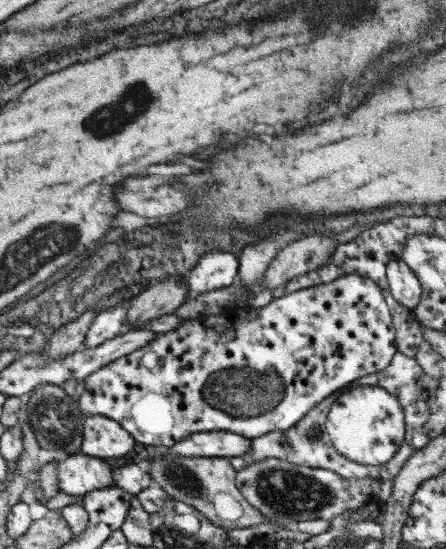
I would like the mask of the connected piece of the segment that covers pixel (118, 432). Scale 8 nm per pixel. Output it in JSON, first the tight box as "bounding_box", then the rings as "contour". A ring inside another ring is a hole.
{"bounding_box":[80,415,134,457],"contour":[[[104,415],[84,416],[80,454],[96,457],[121,457],[132,451],[134,439],[117,422]]]}

